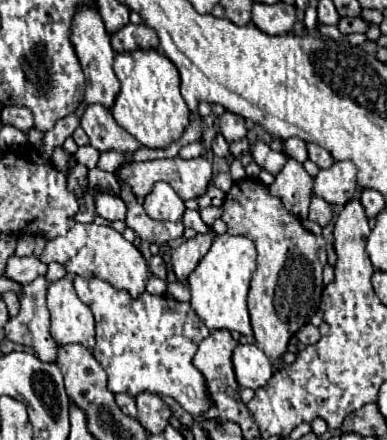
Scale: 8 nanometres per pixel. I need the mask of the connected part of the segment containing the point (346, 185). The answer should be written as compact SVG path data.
M335 162L331 168L319 170L313 184L313 194L329 204L347 204L357 190L357 166L353 162Z

